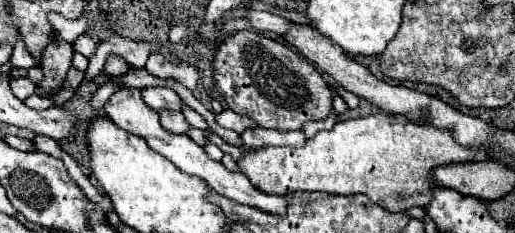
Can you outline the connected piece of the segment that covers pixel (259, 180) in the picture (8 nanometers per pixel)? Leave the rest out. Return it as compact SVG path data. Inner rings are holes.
M368 115L368 117L362 117L362 119L348 119L348 121L340 121L336 123L330 131L320 131L316 133L312 139L306 139L306 145L304 147L260 147L260 149L252 149L248 153L242 155L240 161L236 161L240 173L244 173L250 183L262 191L262 193L270 193L270 195L286 195L288 191L326 191L326 193L344 193L344 195L352 195L352 193L364 193L370 201L382 205L384 209L388 211L406 211L406 209L412 209L412 207L424 207L428 203L428 199L432 197L432 187L434 181L430 179L430 171L438 165L448 165L448 163L464 163L464 161L482 161L484 157L488 155L488 151L472 151L472 149L466 149L466 147L458 147L458 143L452 139L452 131L440 131L432 125L416 125L412 121L406 121L402 115Z

